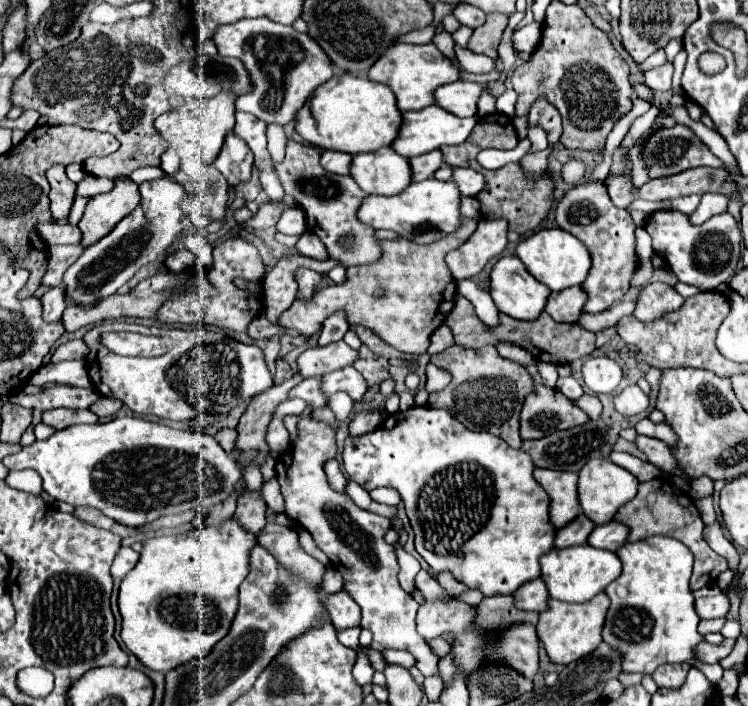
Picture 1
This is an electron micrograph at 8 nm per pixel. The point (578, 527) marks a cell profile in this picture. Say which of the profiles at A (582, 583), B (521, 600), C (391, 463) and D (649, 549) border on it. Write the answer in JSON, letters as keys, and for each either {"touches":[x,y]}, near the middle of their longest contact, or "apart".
{"A":{"touches":[571,545]},"B":"apart","C":{"touches":[555,537]},"D":"apart"}

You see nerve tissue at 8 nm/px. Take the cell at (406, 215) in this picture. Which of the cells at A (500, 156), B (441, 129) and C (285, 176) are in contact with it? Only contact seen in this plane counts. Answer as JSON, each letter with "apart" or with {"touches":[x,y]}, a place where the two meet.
{"A":"apart","B":"apart","C":{"touches":[360,218]}}

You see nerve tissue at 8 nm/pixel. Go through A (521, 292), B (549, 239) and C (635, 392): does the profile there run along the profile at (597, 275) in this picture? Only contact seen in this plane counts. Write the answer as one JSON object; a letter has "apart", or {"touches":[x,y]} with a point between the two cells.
{"A":"apart","B":{"touches":[584,245]},"C":"apart"}

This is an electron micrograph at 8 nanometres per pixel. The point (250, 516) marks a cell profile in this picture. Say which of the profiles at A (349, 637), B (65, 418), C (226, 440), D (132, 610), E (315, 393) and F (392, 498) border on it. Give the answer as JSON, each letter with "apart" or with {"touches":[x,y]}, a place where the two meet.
{"A":"apart","B":"apart","C":"apart","D":{"touches":[244,526]},"E":"apart","F":"apart"}

